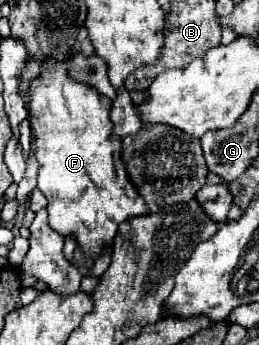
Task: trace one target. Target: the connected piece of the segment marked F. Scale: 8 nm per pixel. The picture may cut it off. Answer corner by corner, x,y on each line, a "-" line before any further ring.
49,59
41,77
31,83
31,143
41,163
37,185
49,201
49,225
65,237
73,233
85,255
99,257
105,243
117,233
119,223
147,213
147,207
129,183
121,155
117,155
121,139
111,137
111,99
69,79
67,65
69,59
61,63

